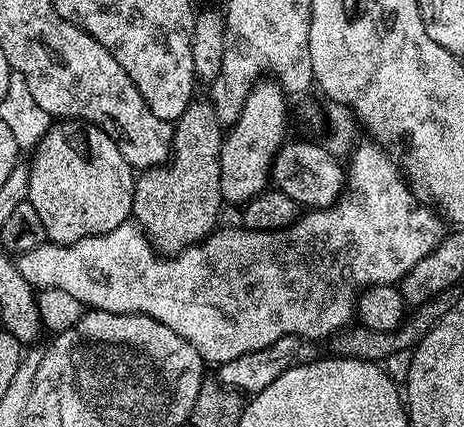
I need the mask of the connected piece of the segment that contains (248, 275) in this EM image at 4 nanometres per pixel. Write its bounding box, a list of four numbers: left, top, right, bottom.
[17,141,448,364]

